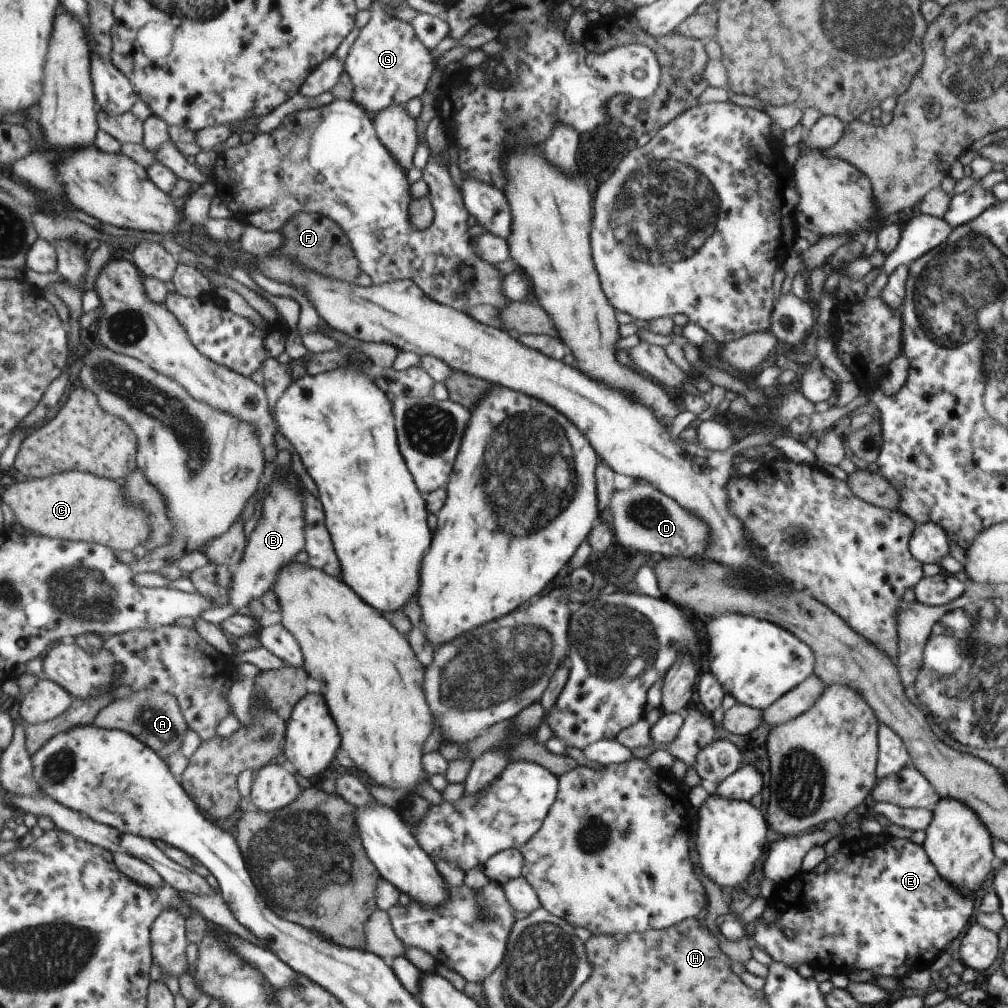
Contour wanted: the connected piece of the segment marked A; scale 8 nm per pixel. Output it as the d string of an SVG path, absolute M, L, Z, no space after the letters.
M149 689L131 692L127 698L113 700L98 714L94 725L99 728L121 729L132 733L165 760L181 750L185 732L189 729L177 696L169 692L149 692Z

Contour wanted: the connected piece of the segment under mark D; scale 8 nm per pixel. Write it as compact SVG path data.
M647 481L633 482L625 490L614 490L608 506L611 512L610 526L617 542L625 549L637 552L661 554L670 557L699 557L703 554L709 528L695 514L681 508L672 497L668 497Z

